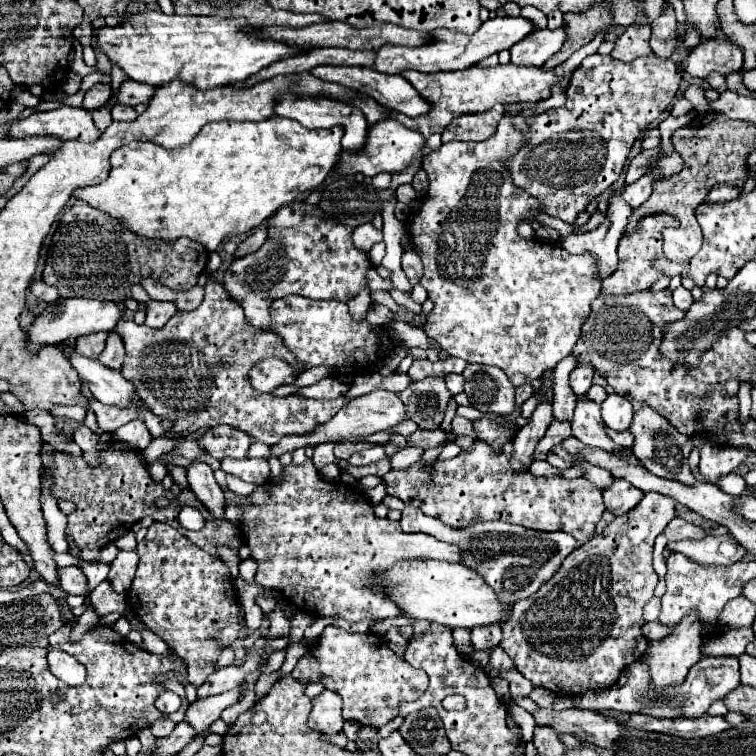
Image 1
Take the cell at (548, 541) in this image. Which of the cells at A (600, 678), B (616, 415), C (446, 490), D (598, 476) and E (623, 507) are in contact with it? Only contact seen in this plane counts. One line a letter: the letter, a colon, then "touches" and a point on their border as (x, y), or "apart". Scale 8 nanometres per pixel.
A: touches (549, 579)
B: apart
C: touches (491, 521)
D: apart
E: apart

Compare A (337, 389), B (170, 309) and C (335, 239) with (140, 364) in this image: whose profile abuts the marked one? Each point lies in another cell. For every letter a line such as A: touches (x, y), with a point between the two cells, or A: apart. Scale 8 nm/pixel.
A: touches (316, 398)
B: touches (163, 325)
C: touches (242, 309)

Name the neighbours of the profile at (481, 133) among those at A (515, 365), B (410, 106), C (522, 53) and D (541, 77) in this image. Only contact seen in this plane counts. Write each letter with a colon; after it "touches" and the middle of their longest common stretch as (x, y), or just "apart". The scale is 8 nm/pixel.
A: touches (480, 140)
B: apart
C: apart
D: touches (472, 112)

